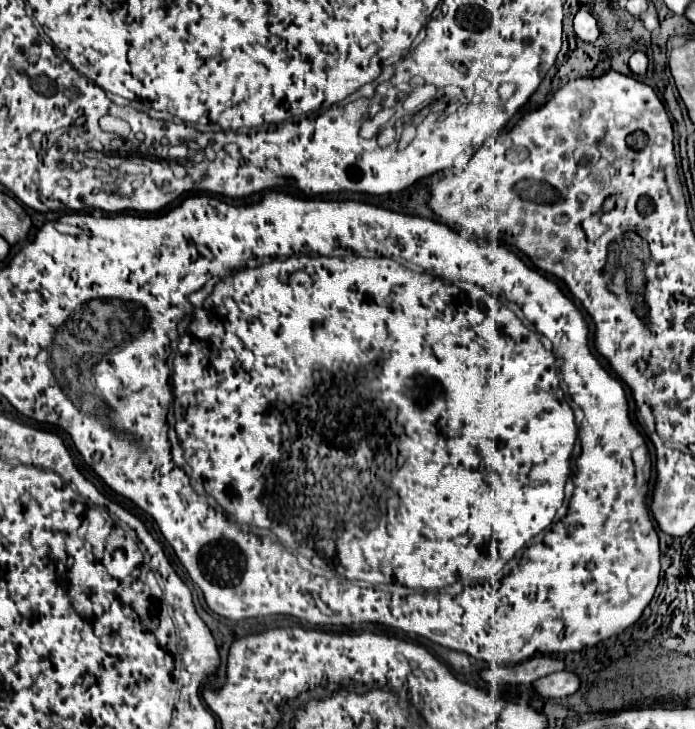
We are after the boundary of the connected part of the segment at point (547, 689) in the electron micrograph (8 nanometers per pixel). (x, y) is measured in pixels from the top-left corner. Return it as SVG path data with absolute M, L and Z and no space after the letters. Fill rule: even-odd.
M568 670L554 672L554 674L534 682L534 688L538 690L538 694L542 694L546 698L566 698L580 688L580 678L578 678L578 674L568 672Z

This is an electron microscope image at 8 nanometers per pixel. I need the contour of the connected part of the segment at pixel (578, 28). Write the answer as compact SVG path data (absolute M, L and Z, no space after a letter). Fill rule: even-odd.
M578 10L578 14L574 16L574 32L586 42L594 42L600 34L600 28L596 18L588 10Z

